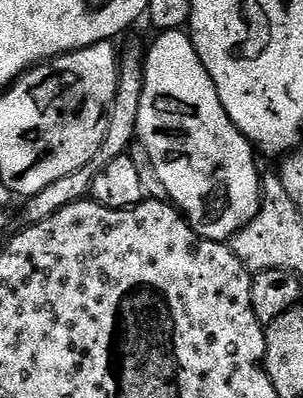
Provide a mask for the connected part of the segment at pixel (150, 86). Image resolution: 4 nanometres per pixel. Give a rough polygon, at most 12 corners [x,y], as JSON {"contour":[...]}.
{"contour":[[189,34],[146,51],[138,139],[169,202],[229,241],[261,207],[256,148]]}

